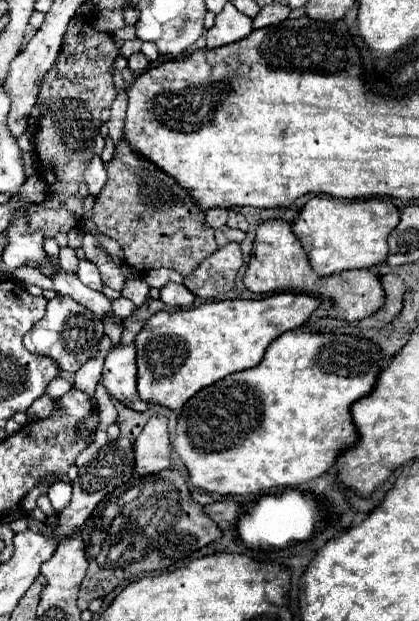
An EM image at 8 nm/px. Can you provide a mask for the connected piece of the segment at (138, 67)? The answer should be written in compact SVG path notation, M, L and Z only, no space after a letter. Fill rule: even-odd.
M136 52L136 54L132 54L132 56L128 58L128 68L130 68L130 72L140 74L140 72L146 70L146 66L148 66L148 58L146 58L142 52Z

